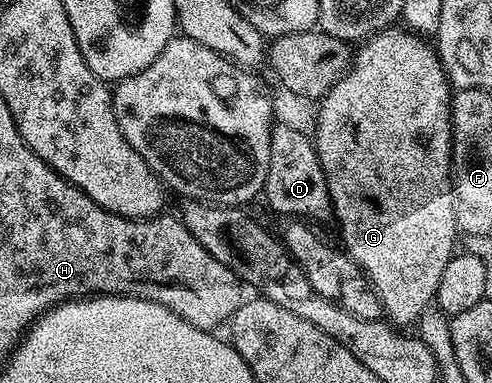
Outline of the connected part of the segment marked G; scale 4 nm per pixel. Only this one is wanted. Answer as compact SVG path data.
M389 28L373 34L355 51L351 69L344 75L330 92L319 99L320 111L316 114L316 134L314 145L316 155L324 169L328 181L328 194L332 198L334 218L340 221L340 238L344 241L342 250L358 264L358 268L368 277L368 283L375 290L383 317L393 327L406 328L419 323L422 312L433 305L438 292L438 280L442 280L442 271L452 259L452 249L456 238L456 213L452 207L452 180L450 177L450 159L452 157L452 96L453 89L448 85L448 77L440 63L440 55L431 41L412 33L407 28Z

